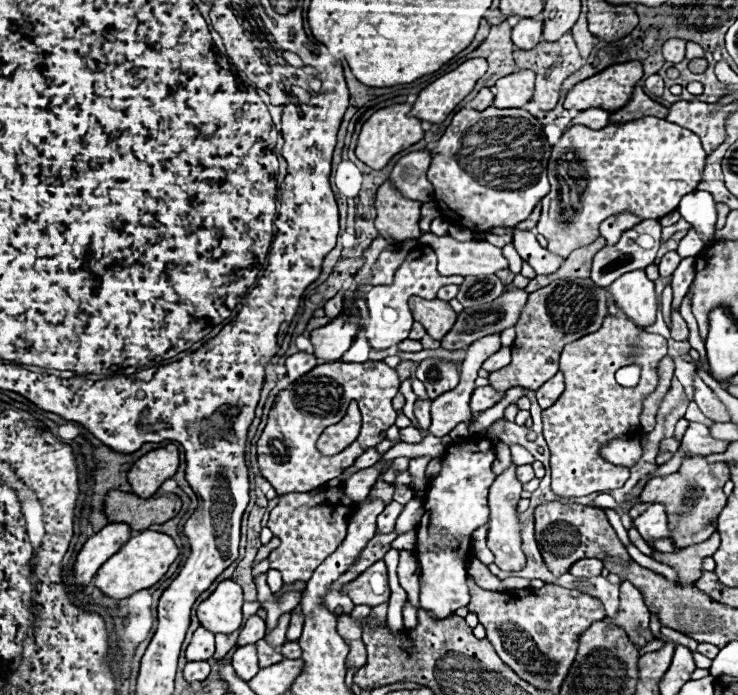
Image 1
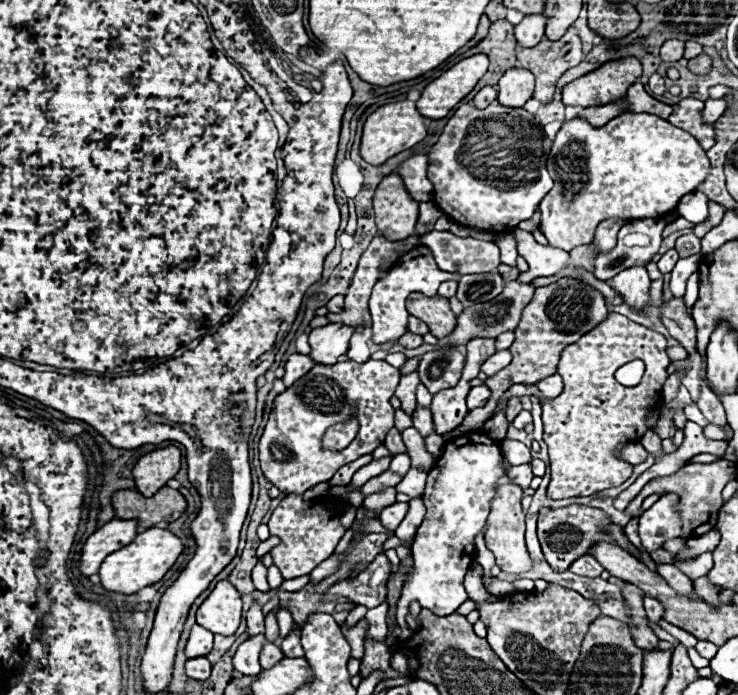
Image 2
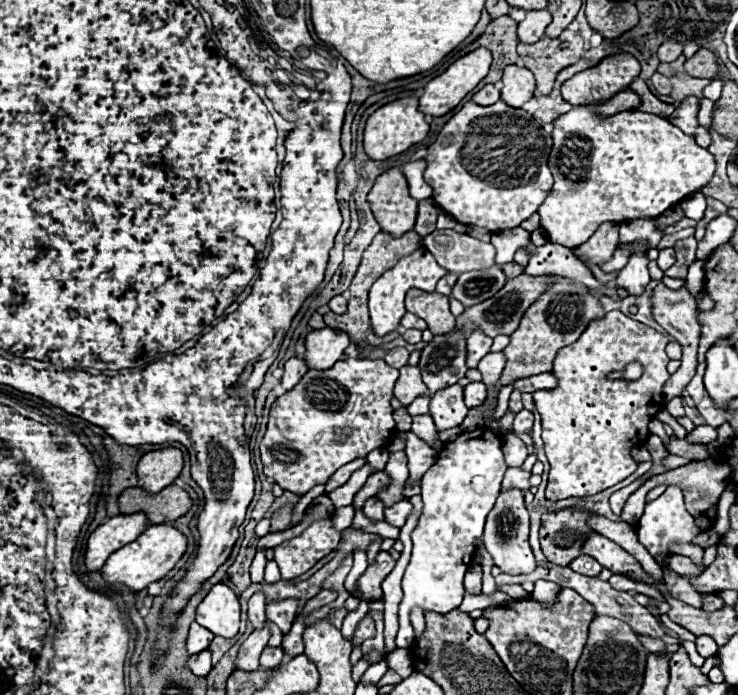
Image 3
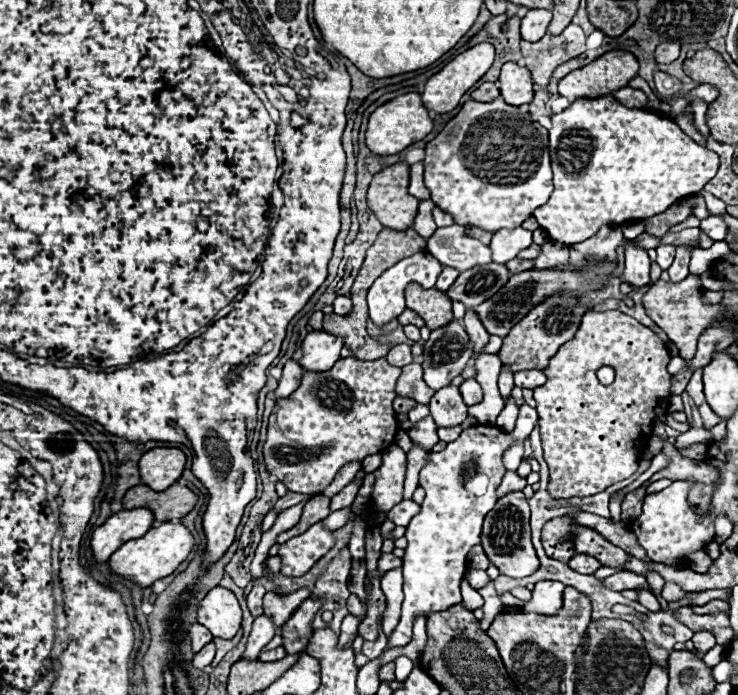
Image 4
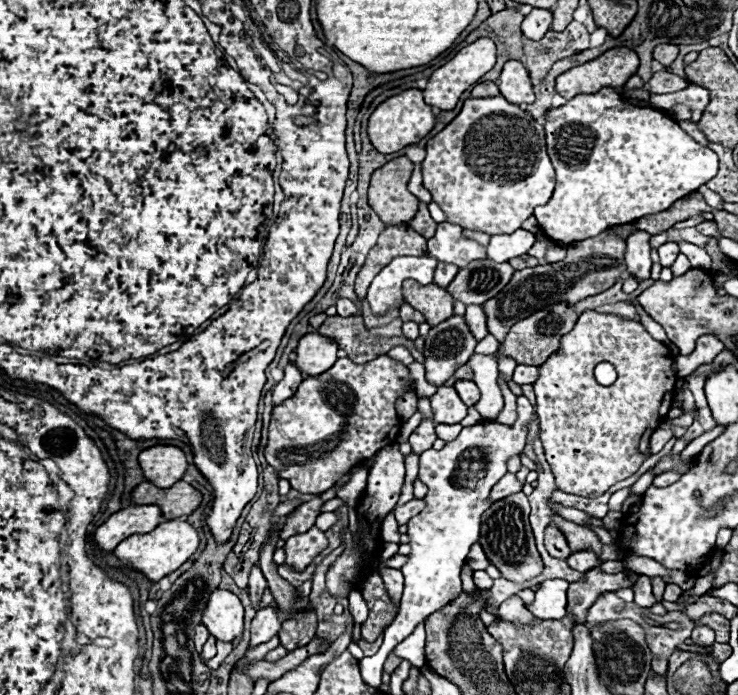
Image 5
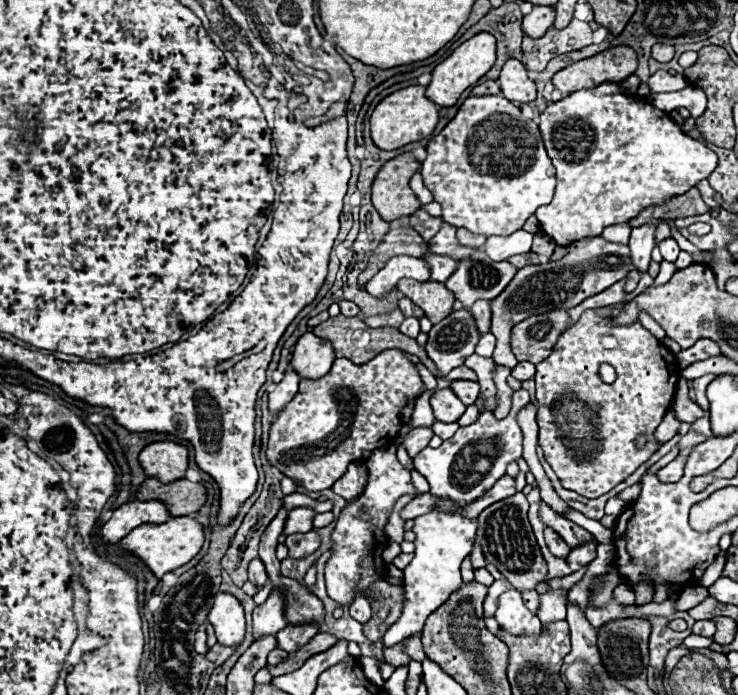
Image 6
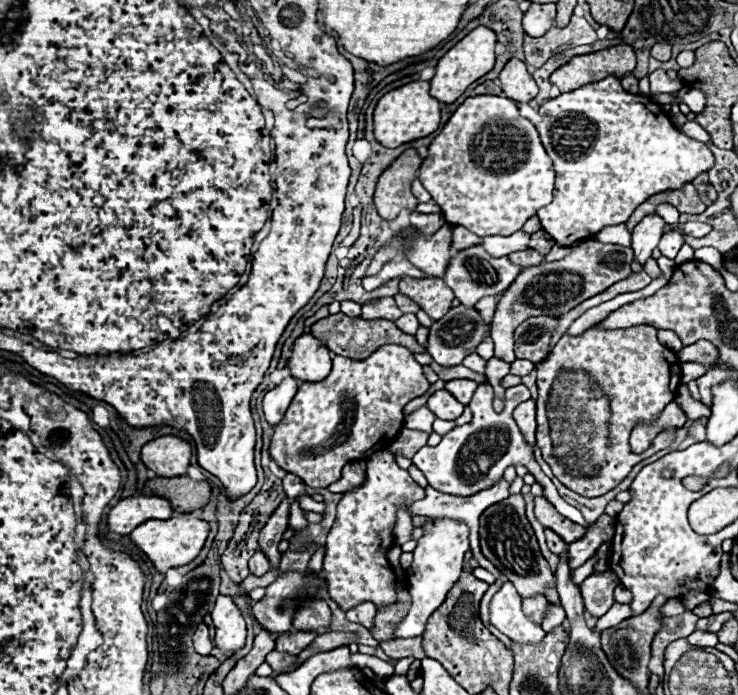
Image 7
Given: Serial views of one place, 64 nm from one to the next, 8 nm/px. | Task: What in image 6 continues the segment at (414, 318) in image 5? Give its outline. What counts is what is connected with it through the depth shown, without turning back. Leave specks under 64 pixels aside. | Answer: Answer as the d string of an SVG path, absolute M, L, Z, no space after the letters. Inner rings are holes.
M400 298L400 300L398 300L398 308L400 308L400 312L402 312L404 316L416 316L416 318L422 318L422 316L424 316L422 310L418 310L418 306L414 306L408 298Z

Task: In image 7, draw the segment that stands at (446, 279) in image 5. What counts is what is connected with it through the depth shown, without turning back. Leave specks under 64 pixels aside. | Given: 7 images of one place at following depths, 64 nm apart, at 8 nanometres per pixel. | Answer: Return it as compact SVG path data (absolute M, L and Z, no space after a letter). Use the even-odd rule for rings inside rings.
M444 224L434 236L426 238L424 234L420 234L418 230L412 228L410 238L406 240L406 246L410 250L406 250L408 260L418 266L422 272L426 272L428 276L434 278L442 278L442 274L446 274L446 266L450 264L450 236L452 230L448 224Z

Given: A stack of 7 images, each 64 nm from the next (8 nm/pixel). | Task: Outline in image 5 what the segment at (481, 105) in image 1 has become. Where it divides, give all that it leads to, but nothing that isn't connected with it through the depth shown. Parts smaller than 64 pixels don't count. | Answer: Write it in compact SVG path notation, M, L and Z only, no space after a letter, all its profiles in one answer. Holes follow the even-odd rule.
M482 82L472 90L472 98L490 98L490 96L498 96L500 90L496 86L496 82Z

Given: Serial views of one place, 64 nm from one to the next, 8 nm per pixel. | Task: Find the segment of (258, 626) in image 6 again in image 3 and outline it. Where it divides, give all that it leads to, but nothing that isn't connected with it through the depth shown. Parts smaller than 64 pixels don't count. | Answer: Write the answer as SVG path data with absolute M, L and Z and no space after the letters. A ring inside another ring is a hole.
M260 628L260 630L254 630L240 646L238 650L238 658L236 658L236 668L240 670L258 670L260 664L258 664L258 658L262 654L262 650L266 648L268 644L268 638L270 638L270 632L268 628Z

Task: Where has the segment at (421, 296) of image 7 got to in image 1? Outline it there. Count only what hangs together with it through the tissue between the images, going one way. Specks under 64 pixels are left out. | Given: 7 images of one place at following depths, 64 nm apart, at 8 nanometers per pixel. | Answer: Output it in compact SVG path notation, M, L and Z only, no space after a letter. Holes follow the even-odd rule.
M412 296L408 304L414 314L414 320L422 322L428 336L432 336L434 340L442 340L456 322L456 312L452 310L452 306L438 298L424 300L420 296Z

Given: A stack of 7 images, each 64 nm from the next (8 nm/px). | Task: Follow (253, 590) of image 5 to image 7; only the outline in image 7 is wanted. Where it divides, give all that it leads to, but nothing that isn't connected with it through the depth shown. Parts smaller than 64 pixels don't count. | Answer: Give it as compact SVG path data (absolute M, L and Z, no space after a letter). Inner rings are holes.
M256 550L256 554L250 558L248 568L250 568L250 574L254 574L254 576L264 576L264 574L270 570L270 564L268 564L266 556L264 556L260 550Z

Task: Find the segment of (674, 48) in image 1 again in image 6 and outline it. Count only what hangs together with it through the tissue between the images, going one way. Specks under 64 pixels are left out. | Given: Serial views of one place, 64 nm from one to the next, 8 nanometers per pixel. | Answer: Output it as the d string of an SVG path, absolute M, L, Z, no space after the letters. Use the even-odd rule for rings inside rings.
M656 44L652 48L652 58L658 62L670 62L674 58L674 46L670 44Z

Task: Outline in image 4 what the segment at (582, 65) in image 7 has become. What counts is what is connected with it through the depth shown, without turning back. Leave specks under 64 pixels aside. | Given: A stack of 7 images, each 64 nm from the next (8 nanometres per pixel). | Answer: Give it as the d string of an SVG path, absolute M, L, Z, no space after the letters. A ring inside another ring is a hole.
M612 50L592 64L570 72L560 80L558 90L570 102L578 98L600 98L602 94L614 94L628 86L638 74L638 62L634 54L624 50Z

